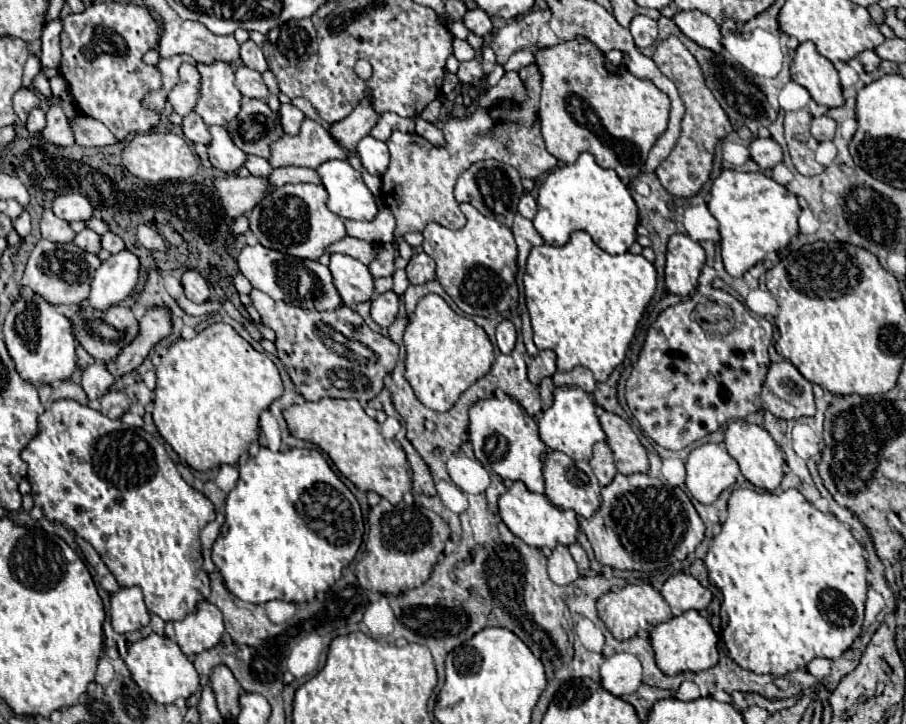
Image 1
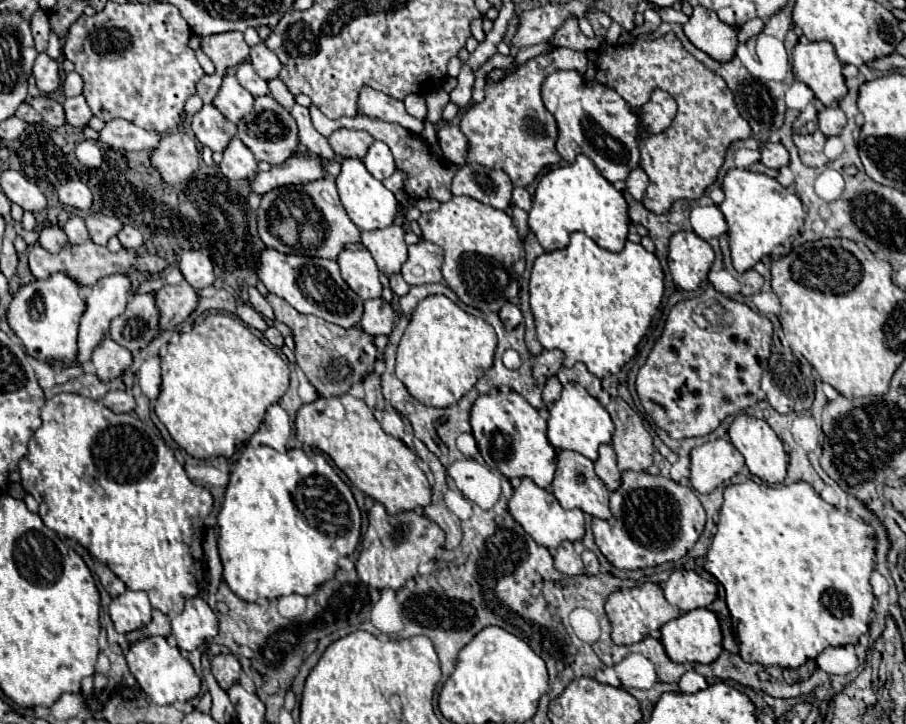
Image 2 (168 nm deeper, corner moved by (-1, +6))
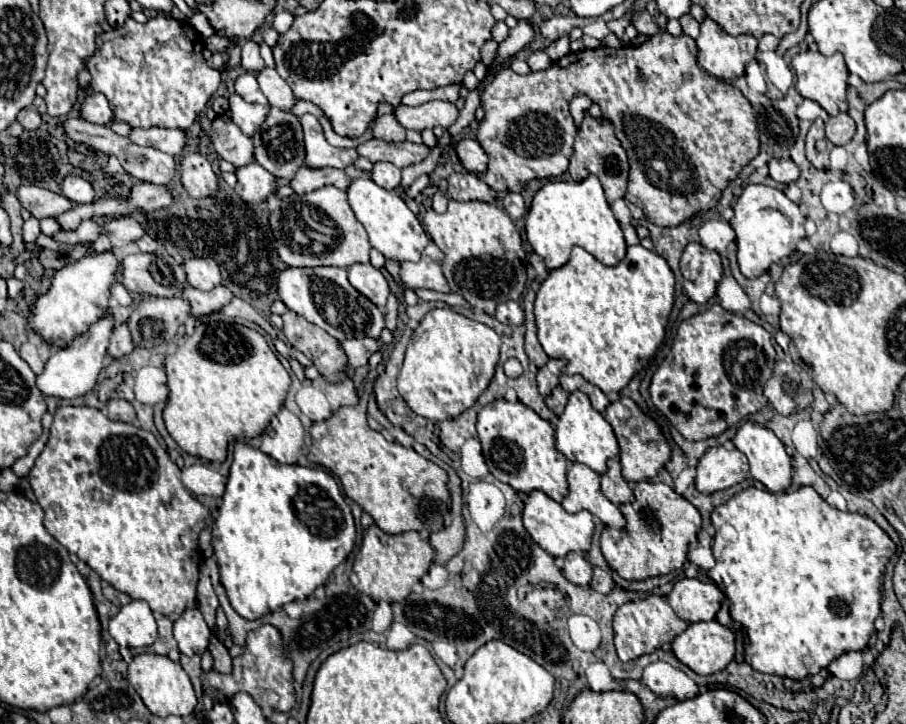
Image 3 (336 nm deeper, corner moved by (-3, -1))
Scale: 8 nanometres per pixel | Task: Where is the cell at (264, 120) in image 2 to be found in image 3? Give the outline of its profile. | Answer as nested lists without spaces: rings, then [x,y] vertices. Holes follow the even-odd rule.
[[[271,107],[267,119],[263,125],[253,133],[253,145],[255,145],[255,161],[265,167],[275,177],[289,179],[293,173],[305,163],[305,147],[303,147],[303,131],[299,125],[299,119],[293,113],[285,113],[281,109]]]

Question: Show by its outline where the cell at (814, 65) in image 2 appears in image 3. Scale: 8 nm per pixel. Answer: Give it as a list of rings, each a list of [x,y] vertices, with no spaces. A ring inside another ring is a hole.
[[[801,51],[791,61],[797,75],[797,91],[801,97],[817,101],[829,115],[839,113],[839,105],[847,93],[847,67],[841,53],[831,57],[819,51]]]

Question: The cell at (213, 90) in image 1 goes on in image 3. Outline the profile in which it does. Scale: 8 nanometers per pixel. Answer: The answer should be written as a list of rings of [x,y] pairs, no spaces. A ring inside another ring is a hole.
[[[231,93],[229,95],[229,117],[231,121],[245,133],[245,135],[253,135],[253,131],[259,129],[261,121],[265,121],[265,113],[267,113],[267,107],[263,105],[257,105],[257,103],[247,103],[241,95],[237,93]]]

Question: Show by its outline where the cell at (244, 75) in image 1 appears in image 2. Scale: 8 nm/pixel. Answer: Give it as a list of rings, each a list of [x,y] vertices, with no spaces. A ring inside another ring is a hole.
[[[249,62],[239,64],[237,70],[235,70],[235,76],[237,76],[239,84],[241,84],[245,90],[249,90],[253,96],[267,96],[267,94],[269,94],[267,82],[257,76],[257,72],[253,70],[253,66],[251,66]]]

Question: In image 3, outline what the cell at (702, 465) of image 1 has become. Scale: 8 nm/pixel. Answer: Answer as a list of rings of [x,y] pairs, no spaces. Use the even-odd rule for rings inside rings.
[[[719,445],[707,449],[699,459],[695,487],[699,493],[707,495],[741,483],[743,479],[747,479],[747,475],[749,475],[747,457],[737,449],[727,451],[725,447]]]

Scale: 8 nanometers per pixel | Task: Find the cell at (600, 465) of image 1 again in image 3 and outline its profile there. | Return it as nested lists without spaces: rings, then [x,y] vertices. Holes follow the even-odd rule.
[[[617,457],[607,461],[607,473],[601,475],[601,489],[609,497],[609,501],[615,505],[633,501],[633,491],[621,475],[621,463]]]

